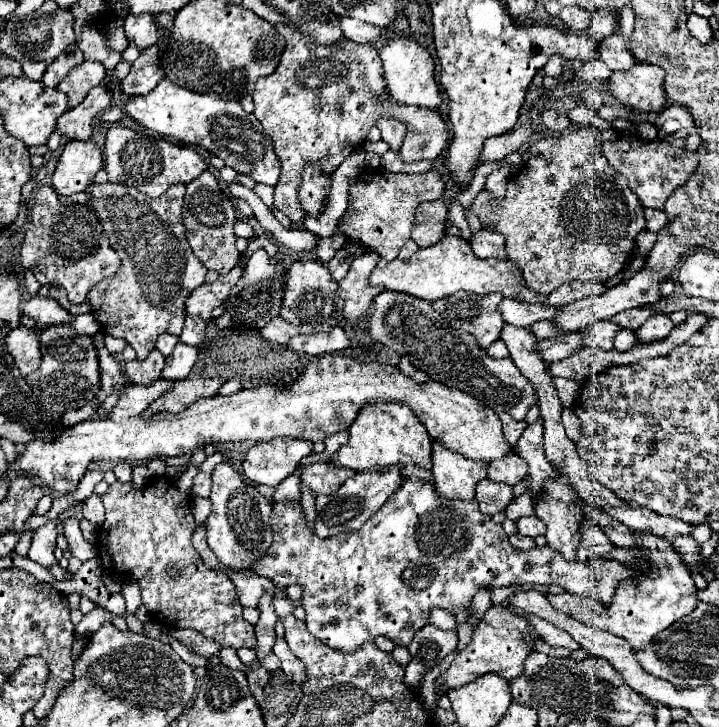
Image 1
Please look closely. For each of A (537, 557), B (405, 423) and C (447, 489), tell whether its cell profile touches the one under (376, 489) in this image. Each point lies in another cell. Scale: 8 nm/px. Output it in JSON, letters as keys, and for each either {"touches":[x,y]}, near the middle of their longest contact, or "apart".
{"A":{"touches":[366,521]},"B":{"touches":[384,467]},"C":"apart"}

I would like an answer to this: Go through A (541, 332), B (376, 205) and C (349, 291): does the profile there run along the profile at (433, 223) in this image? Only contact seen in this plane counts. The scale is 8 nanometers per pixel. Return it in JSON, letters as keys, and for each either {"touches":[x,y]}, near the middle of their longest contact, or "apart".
{"A":"apart","B":{"touches":[415,212]},"C":"apart"}

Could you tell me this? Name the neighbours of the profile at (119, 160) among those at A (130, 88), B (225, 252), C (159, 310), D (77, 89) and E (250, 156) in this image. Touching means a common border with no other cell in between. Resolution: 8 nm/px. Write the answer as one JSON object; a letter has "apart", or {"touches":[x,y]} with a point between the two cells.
{"A":"apart","B":{"touches":[196,177]},"C":{"touches":[141,191]},"D":"apart","E":{"touches":[165,137]}}

